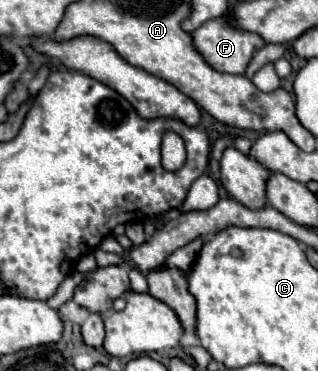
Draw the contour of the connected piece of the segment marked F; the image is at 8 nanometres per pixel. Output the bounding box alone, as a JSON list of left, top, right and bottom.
[192,16,264,74]

